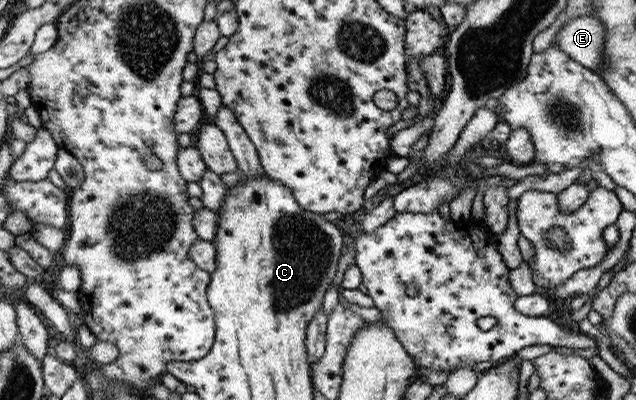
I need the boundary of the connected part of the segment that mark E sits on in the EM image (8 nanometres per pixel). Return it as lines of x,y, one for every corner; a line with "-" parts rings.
572,17
554,34
553,43
580,66
596,71
604,65
604,26
592,17

